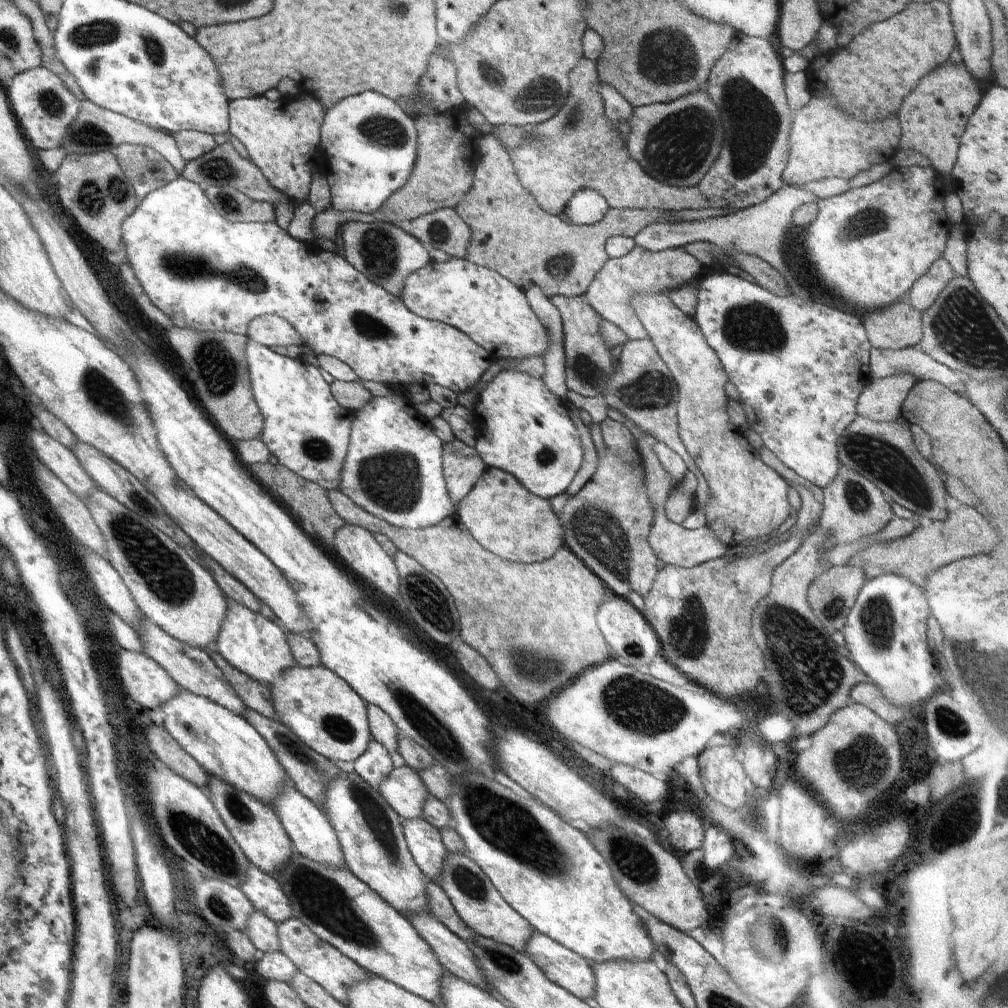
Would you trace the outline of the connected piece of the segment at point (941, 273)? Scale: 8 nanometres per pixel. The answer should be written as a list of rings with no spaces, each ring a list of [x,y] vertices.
[[[942,256],[924,273],[910,289],[906,300],[920,314],[922,314],[938,295],[946,288],[946,285],[956,276],[952,265]]]

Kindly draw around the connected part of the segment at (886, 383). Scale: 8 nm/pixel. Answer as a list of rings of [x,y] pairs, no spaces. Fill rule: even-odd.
[[[909,372],[870,379],[858,397],[857,414],[877,423],[894,423],[916,383],[917,378]]]

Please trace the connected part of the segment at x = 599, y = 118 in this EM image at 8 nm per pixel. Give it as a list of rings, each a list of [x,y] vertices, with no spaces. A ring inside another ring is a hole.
[[[582,57],[569,74],[570,90],[564,106],[550,120],[537,124],[533,128],[535,138],[530,143],[519,145],[515,149],[505,149],[517,170],[520,184],[536,199],[538,206],[551,215],[559,215],[564,205],[579,188],[597,190],[611,208],[617,209],[658,209],[659,211],[679,211],[687,208],[706,208],[706,197],[698,187],[671,187],[652,178],[626,150],[625,132],[616,128],[604,114],[605,108],[600,94],[601,80],[595,61]]]

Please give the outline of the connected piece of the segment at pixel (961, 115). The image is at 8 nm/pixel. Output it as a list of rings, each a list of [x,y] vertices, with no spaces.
[[[948,61],[919,80],[917,87],[903,100],[897,114],[901,126],[900,148],[918,150],[929,158],[948,190],[966,123],[982,100],[984,84],[973,77],[964,64],[954,66]]]

